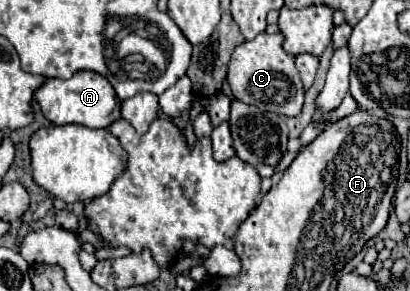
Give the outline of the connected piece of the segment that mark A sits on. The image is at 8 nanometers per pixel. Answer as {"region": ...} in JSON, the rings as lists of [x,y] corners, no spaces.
{"region":[[[76,72],[72,78],[50,78],[44,80],[34,92],[34,100],[40,104],[42,114],[56,126],[62,124],[82,124],[88,128],[108,128],[114,120],[120,118],[120,100],[110,86],[110,82],[96,72]]]}

